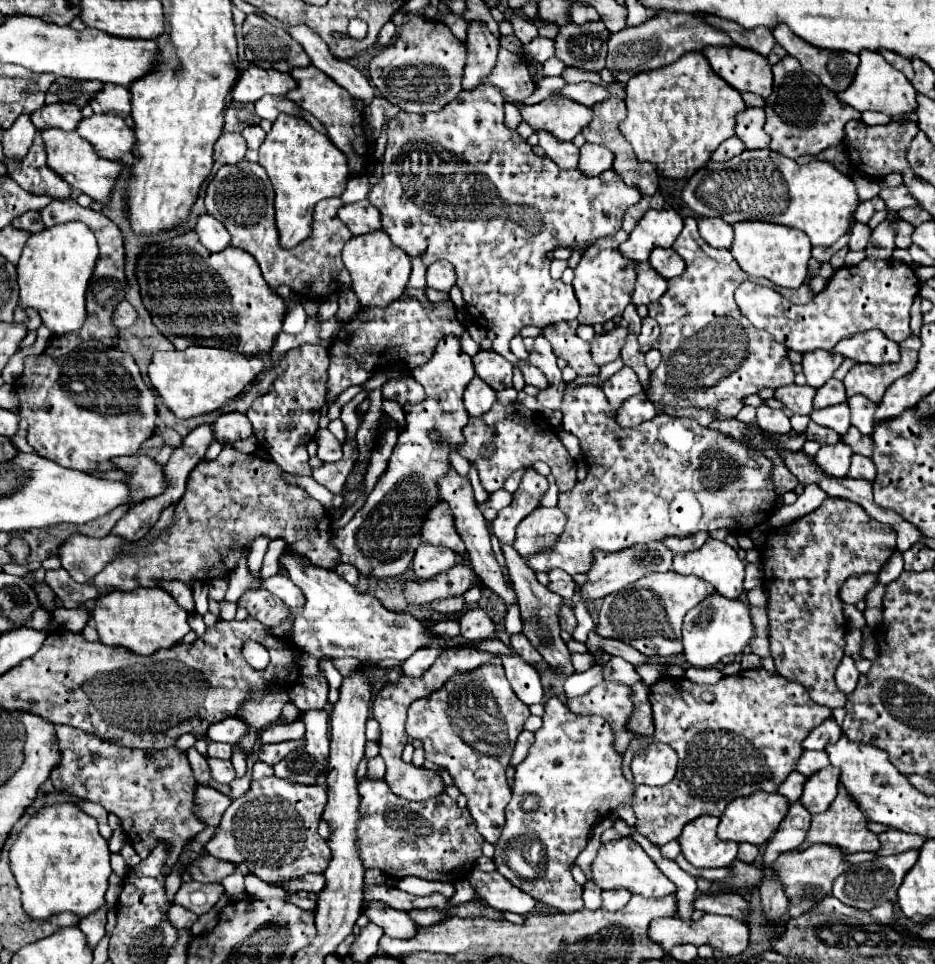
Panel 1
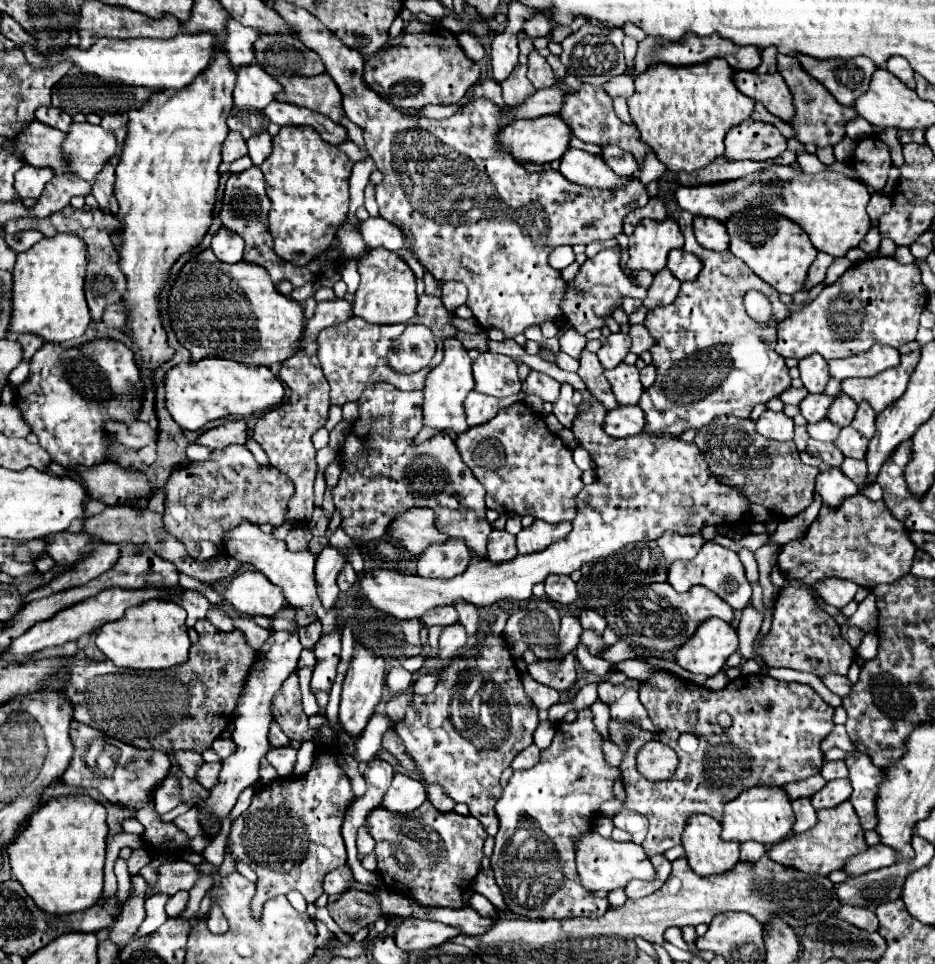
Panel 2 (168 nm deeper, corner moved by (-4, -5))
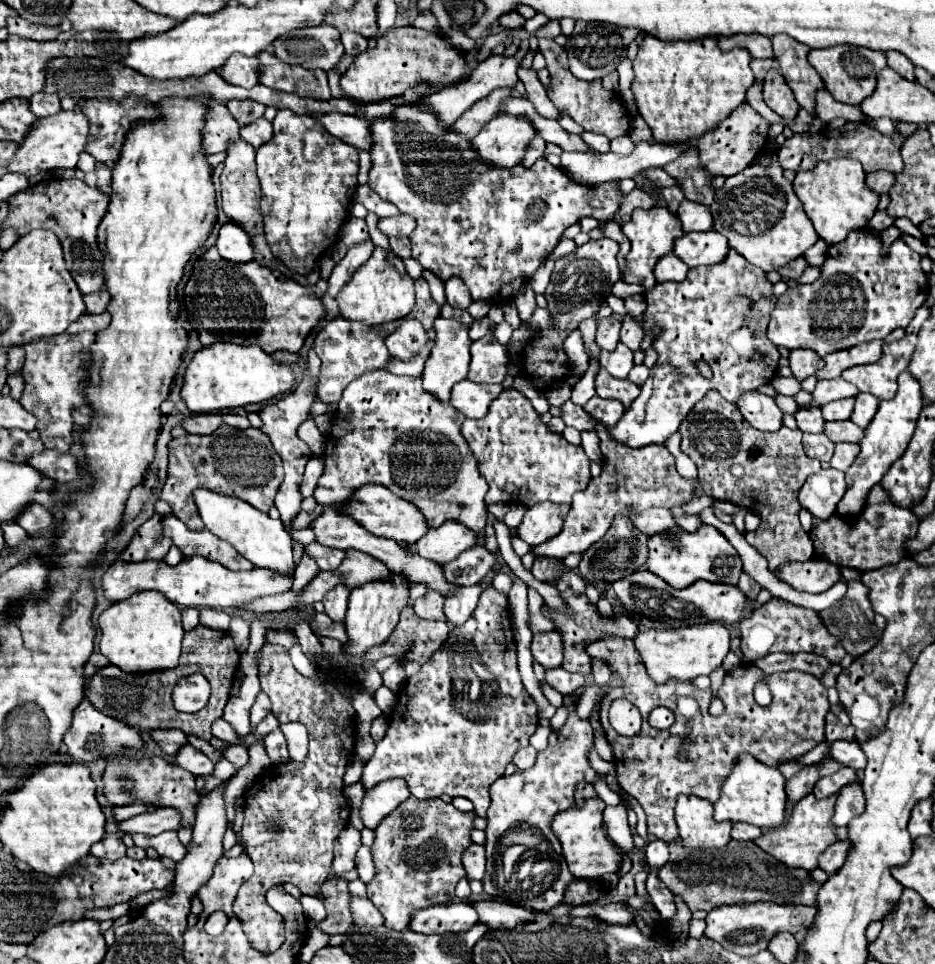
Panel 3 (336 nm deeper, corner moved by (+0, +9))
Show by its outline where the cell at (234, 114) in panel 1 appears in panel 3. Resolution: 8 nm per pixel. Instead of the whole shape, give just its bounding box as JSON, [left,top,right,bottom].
[226,100,264,126]

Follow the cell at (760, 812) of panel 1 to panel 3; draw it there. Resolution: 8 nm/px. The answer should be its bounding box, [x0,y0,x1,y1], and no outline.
[714,752,786,828]

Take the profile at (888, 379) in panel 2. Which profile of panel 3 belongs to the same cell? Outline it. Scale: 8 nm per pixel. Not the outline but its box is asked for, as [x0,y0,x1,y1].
[842,334,916,400]

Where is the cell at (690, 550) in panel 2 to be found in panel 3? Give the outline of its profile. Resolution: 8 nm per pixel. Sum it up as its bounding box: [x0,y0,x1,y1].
[632,508,676,536]

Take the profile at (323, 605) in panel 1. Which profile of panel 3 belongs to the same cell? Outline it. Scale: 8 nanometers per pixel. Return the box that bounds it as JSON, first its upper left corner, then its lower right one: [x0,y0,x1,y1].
[194,490,294,574]

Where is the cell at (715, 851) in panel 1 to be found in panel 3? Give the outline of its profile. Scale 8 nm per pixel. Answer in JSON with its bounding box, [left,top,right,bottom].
[674,796,732,850]

